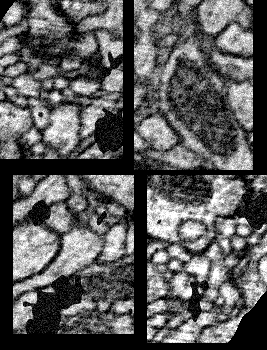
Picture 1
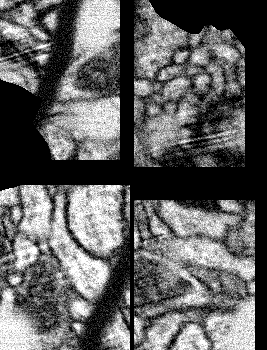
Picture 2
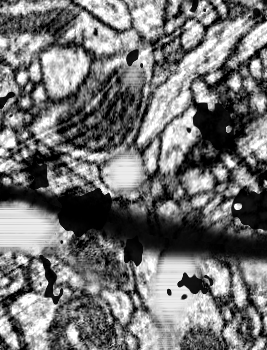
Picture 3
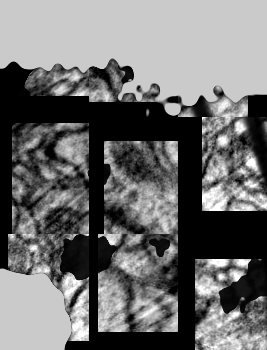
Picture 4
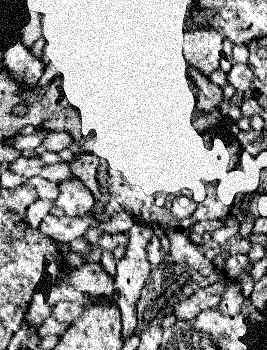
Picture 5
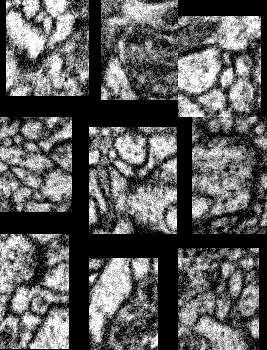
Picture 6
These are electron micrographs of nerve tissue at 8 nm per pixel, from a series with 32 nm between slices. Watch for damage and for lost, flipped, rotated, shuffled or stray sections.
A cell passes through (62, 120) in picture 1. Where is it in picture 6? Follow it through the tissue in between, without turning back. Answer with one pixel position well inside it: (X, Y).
(61, 189)

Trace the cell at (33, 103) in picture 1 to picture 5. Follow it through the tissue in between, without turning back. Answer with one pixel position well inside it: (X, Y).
(47, 191)

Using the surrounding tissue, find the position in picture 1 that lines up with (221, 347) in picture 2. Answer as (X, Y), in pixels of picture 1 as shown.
(231, 13)

